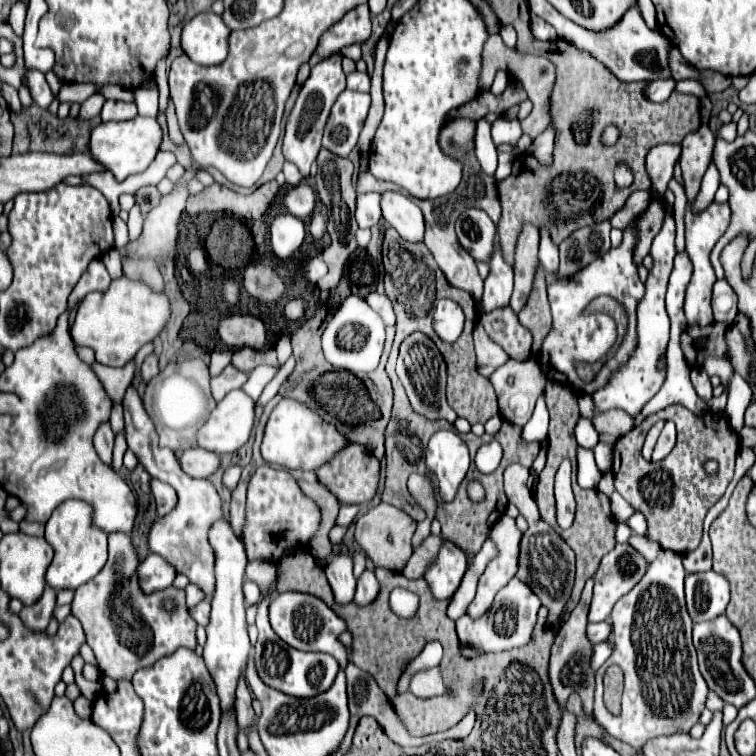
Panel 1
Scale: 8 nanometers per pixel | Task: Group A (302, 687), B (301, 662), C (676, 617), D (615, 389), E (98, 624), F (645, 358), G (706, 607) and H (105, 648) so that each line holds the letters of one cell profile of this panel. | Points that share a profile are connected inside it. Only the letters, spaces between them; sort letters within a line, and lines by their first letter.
A B
C
D F
E H
G

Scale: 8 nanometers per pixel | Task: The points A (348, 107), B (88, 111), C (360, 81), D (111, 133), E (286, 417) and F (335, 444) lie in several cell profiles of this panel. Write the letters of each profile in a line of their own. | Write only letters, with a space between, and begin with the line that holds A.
A
B
C
D
E F

